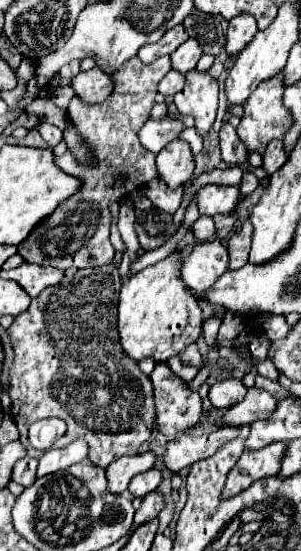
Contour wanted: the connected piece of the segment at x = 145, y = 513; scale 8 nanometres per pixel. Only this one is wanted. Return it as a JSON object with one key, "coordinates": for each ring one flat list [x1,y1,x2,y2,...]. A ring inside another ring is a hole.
{"coordinates":[[159,492,147,494,147,496,141,500,141,506,139,506,139,508,137,508,137,512,135,512,133,528,129,530,129,534,133,534,133,530,135,530,135,528,139,528,141,524,145,524,145,522,153,520,153,518,159,514,159,510,161,510,161,508,163,508,163,498,161,498,161,494,159,494]]}

